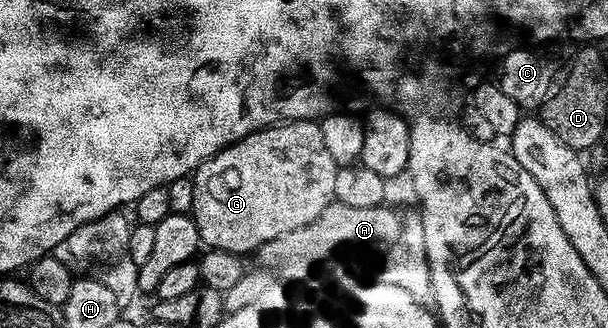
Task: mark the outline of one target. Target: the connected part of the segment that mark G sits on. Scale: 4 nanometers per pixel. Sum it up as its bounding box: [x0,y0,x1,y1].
[192,119,339,255]

